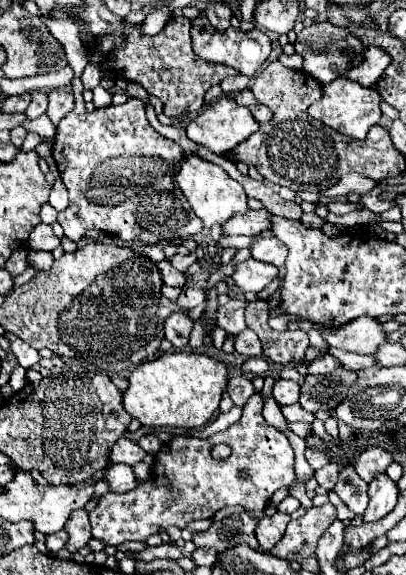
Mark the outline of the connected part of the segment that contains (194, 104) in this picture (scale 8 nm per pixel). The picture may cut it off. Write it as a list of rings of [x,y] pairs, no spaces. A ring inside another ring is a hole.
[[[172,17],[156,35],[144,35],[136,27],[124,25],[124,47],[114,47],[110,53],[104,53],[100,67],[112,71],[116,77],[124,77],[130,83],[140,83],[148,95],[162,101],[166,117],[194,117],[202,109],[204,93],[222,79],[236,75],[236,69],[198,57],[192,49],[190,27],[192,21],[186,17]]]

